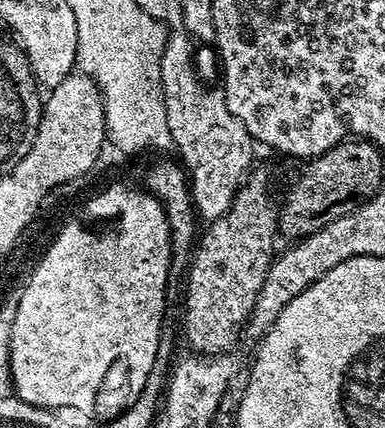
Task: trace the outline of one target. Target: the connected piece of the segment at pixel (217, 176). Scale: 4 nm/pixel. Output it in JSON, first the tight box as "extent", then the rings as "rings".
{"extent":[161,26,255,222],"rings":[[[177,26],[174,32],[172,29],[168,33],[161,56],[161,93],[165,98],[173,148],[181,151],[180,159],[191,173],[194,209],[202,221],[212,222],[227,211],[250,175],[254,167],[255,141],[243,122],[227,110],[224,95],[218,89],[216,92],[213,88],[205,88],[193,65],[193,47],[195,41],[184,27]]]}

